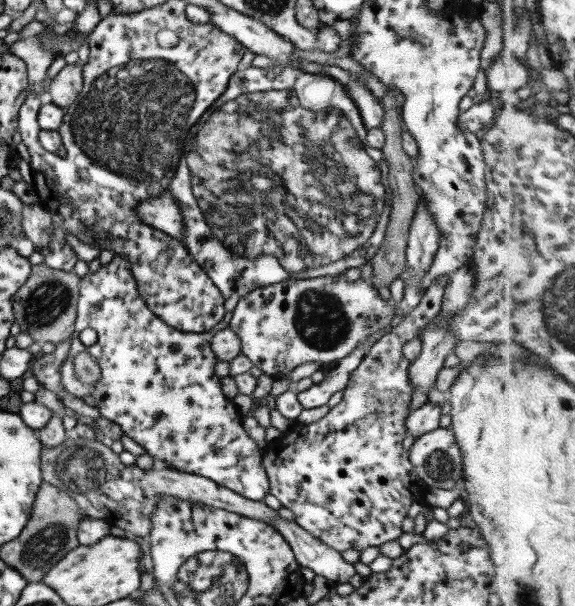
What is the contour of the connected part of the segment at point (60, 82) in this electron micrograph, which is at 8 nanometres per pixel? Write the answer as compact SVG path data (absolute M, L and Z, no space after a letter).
M66 64L50 81L46 100L64 109L78 96L82 84L80 66Z

